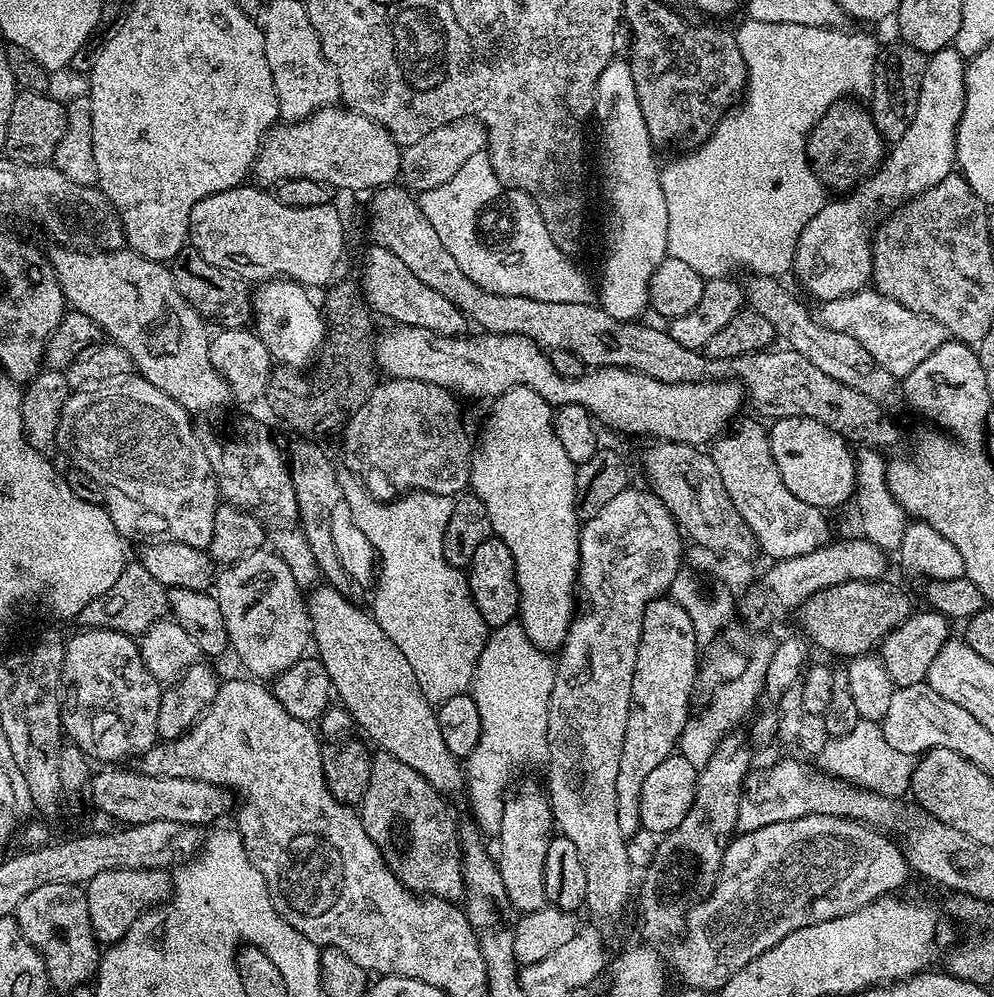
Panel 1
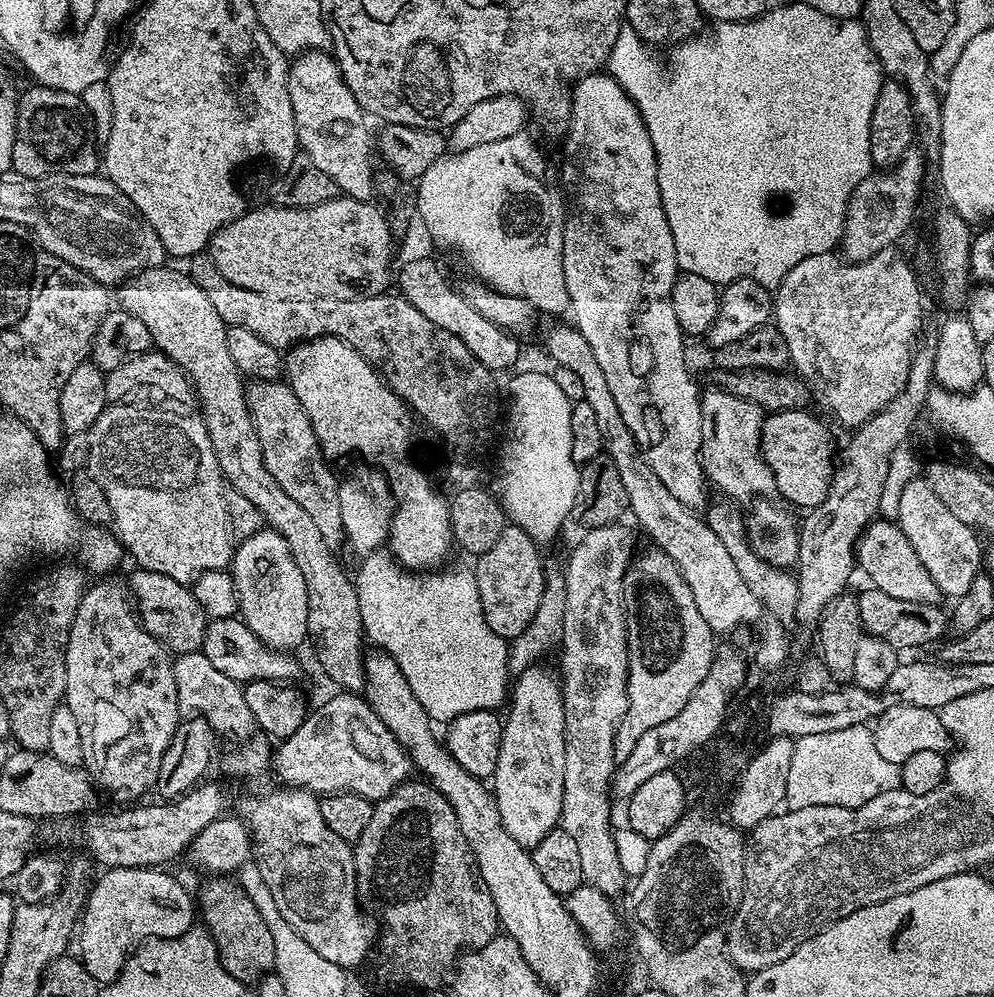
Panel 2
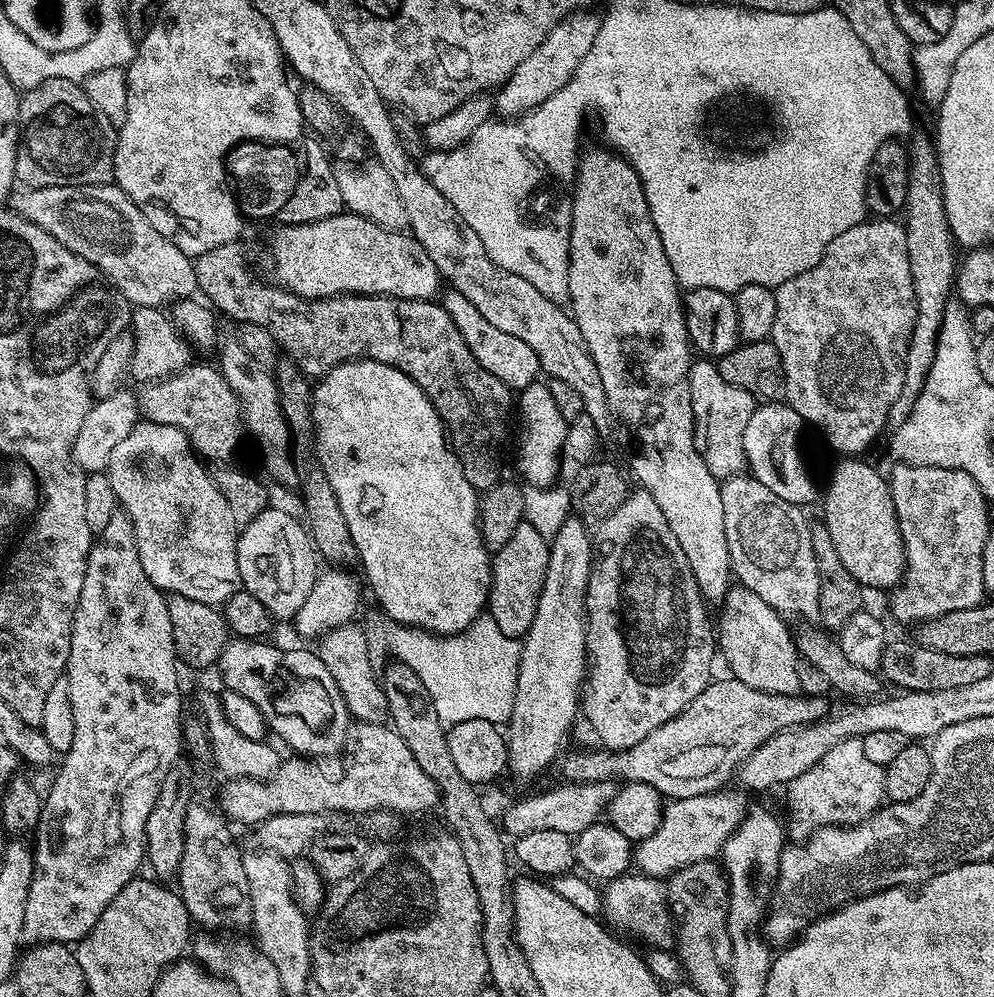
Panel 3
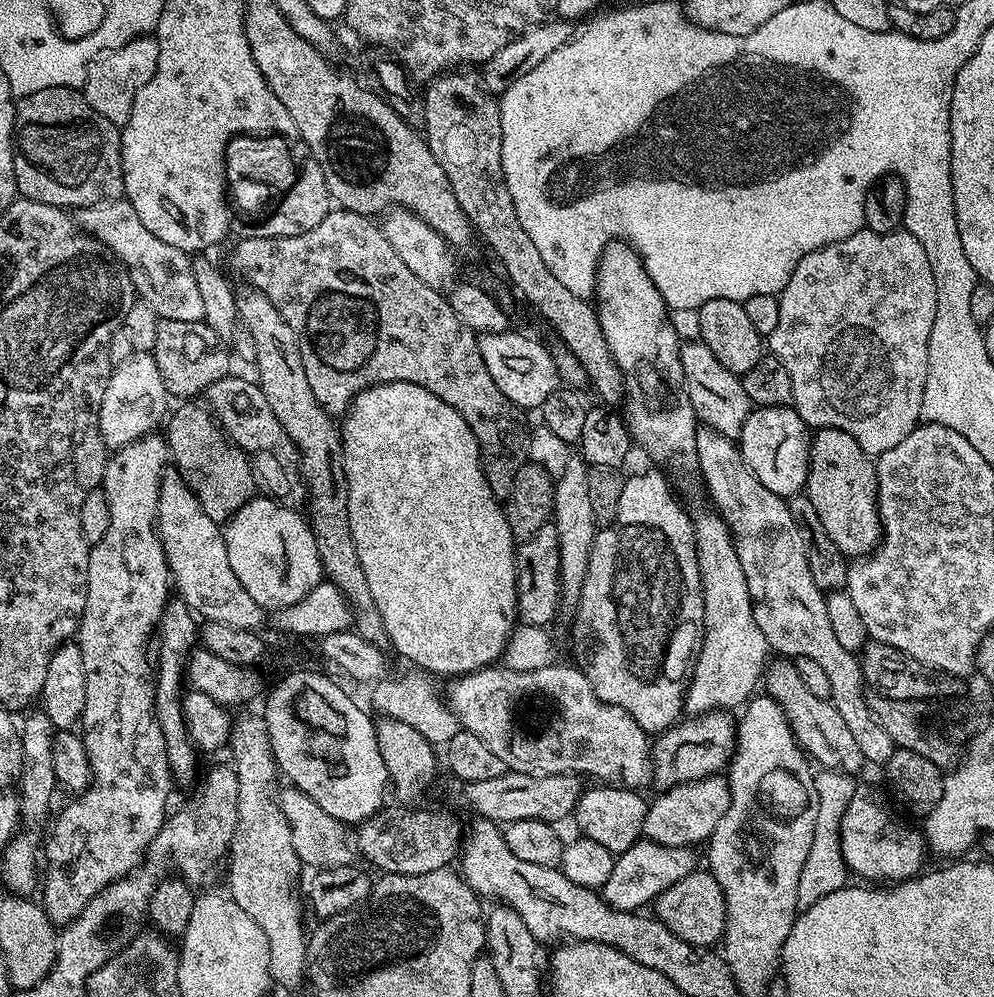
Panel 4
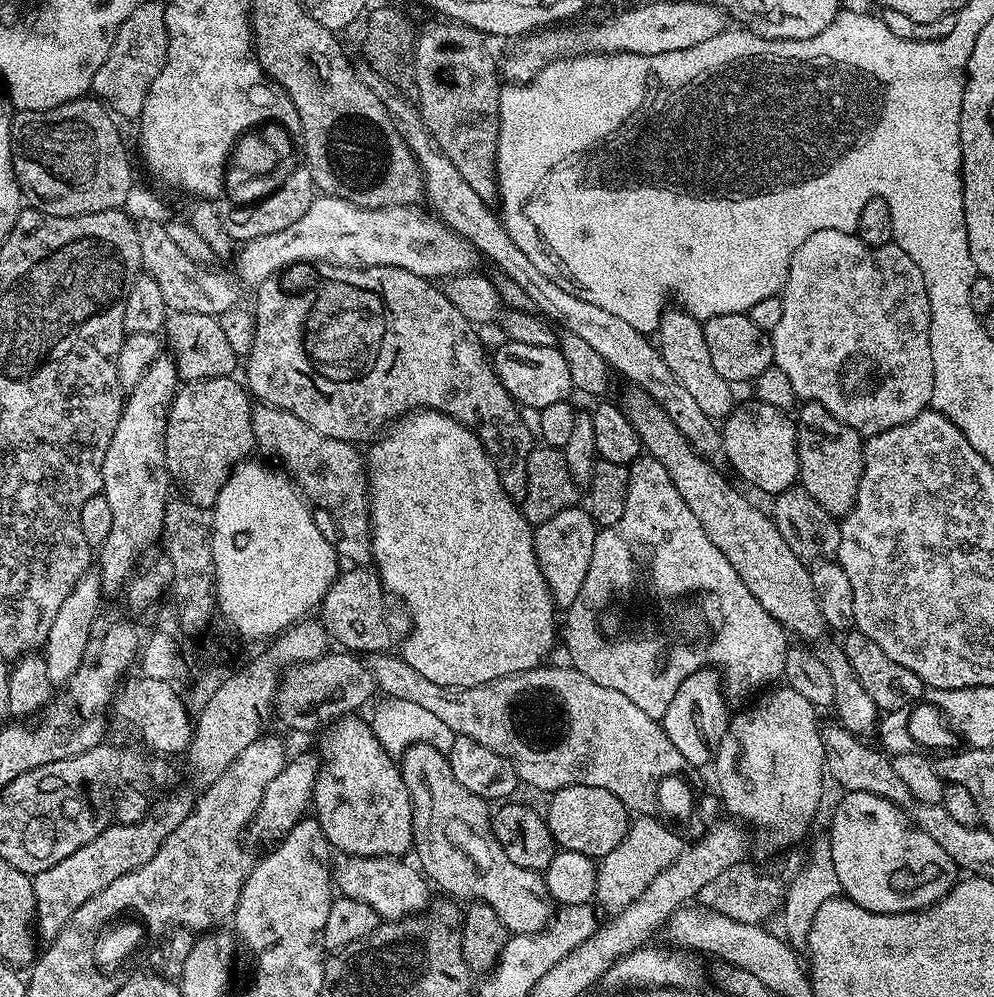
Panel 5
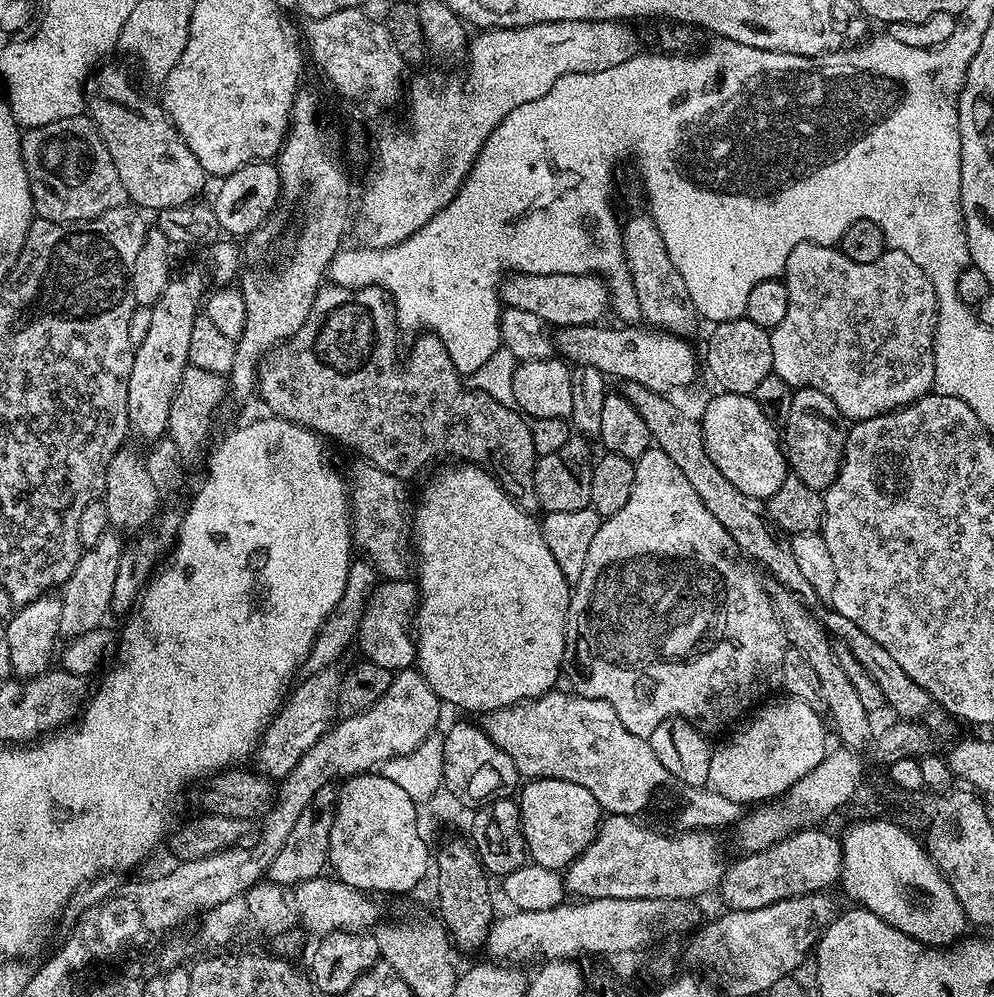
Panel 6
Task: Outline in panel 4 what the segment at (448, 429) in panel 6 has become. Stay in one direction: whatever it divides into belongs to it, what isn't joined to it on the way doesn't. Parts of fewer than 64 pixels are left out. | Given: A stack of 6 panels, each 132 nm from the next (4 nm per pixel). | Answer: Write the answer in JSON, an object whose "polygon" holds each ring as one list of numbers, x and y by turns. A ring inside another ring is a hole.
{"polygon":[[337,207,306,234,294,234,290,238,237,239,235,243,233,270,241,276,241,281,253,284,266,294,278,314,290,322,290,330,294,330,298,338,310,390,314,390,314,398,318,398,329,416,343,417,352,399,363,388,375,384,405,380,422,386,466,418,480,444,486,482,490,482,490,490,497,500,507,501,518,470,528,460,530,424,524,421,525,409,510,402,510,398,498,390,494,378,490,378,490,370,486,370,486,362,482,362,477,333,458,318,447,295,426,286,426,282,398,258,394,246,386,242,383,227,375,219]]}

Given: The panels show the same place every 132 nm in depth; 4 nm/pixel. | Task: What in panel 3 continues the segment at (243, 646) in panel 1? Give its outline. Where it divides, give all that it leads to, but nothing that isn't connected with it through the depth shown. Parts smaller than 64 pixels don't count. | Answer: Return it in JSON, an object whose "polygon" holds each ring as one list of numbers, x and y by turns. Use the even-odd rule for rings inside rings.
{"polygon":[[269,506,262,514,258,514,258,518,254,518,254,522,239,529,236,537,238,570,243,591,254,594,254,598,258,598,258,602,262,602,262,606,266,606,266,610,270,610,270,614,277,621,291,621,296,612,301,610,318,573,318,565,316,566,318,553,312,547,312,537,308,535,307,527,299,519,297,520,282,509]]}

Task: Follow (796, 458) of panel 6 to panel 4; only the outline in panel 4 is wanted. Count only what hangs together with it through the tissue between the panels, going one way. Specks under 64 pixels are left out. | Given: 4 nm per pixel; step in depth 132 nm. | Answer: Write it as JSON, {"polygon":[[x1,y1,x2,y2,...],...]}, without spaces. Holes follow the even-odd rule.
{"polygon":[[818,428,811,433,812,445,808,459,808,483,806,495,818,513,822,530,849,558,871,556,880,542,882,529,880,511,876,495,878,478,876,477,876,460,868,456,846,434,846,430,837,428]]}

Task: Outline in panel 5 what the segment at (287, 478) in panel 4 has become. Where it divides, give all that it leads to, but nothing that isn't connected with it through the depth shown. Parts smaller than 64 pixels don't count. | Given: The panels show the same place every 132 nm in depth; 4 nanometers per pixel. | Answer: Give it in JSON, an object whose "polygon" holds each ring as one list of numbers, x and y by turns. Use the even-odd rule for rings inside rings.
{"polygon":[[257,403,252,410,252,429,256,435,256,448,269,452,282,465,293,484,300,489,300,495,321,517,322,527,327,538,335,548,337,557,341,561,349,560,352,566,368,566,372,564,372,523,368,517,368,469,365,457,357,445,342,442,338,438,326,438,326,434,318,434,314,426,306,426,302,418,294,418,281,408,269,404]]}

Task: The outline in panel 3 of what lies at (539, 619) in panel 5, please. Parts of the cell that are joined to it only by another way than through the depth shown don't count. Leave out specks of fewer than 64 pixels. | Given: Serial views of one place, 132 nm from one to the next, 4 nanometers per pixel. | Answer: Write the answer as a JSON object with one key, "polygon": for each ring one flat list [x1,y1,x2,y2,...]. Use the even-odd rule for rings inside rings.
{"polygon":[[347,360,345,364,334,366,326,375,319,377,315,381,312,389,312,430,314,433,314,455,320,462,320,468,326,474,326,482,330,482,330,490,334,490,334,498,338,498,338,507,342,509,342,518,346,518,346,526,350,526,350,538,356,547,356,556,360,564,364,567,364,572,368,575,368,584,372,587,374,595,380,599,378,605,379,611,383,613,387,619,394,620,398,624,407,624,409,628,422,628,425,632,433,633,437,636,452,636,455,632,464,632,474,621,482,615,488,606,488,591,492,585,492,561,488,548,484,545,484,539,480,533,480,501,478,493,474,486,470,486,470,482,466,482,466,474,462,470,460,460,452,450,449,437,446,435,444,423,440,420,440,415,436,413,436,407,430,402,430,398,423,392,418,385,412,381,406,374,402,374,402,370,398,370,394,366,386,366,382,362,374,362,373,360]]}

